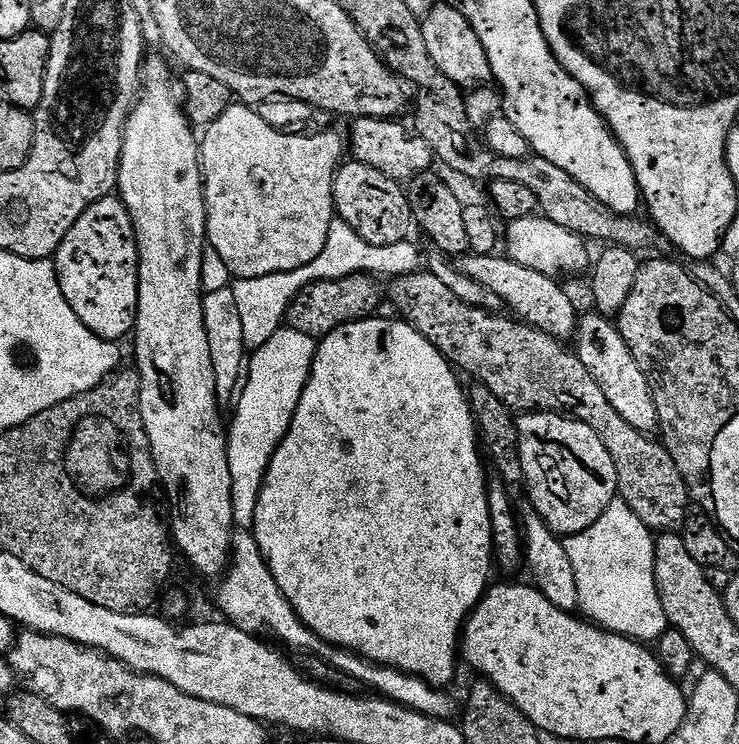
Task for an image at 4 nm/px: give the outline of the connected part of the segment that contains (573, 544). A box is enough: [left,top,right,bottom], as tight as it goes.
[564,500,668,642]

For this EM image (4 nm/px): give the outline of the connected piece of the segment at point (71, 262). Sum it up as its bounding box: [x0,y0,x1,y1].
[54,194,140,341]

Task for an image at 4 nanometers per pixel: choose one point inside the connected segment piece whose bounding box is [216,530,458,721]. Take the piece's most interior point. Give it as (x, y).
(249, 596)

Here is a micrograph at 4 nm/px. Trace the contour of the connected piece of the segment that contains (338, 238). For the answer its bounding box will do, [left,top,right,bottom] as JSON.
[231,217,378,351]

